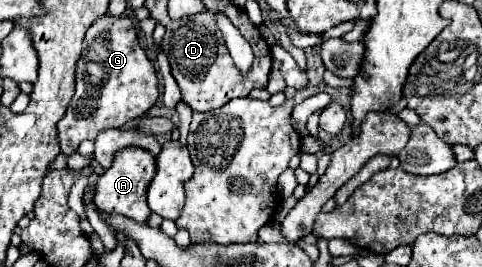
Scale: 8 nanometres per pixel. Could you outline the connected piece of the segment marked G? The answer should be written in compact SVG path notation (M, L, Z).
M101 16L87 30L83 54L77 62L75 96L69 102L65 118L57 124L63 154L73 154L81 140L95 140L97 132L121 128L127 122L147 114L159 96L157 74L143 48L137 42L137 28L131 16Z

